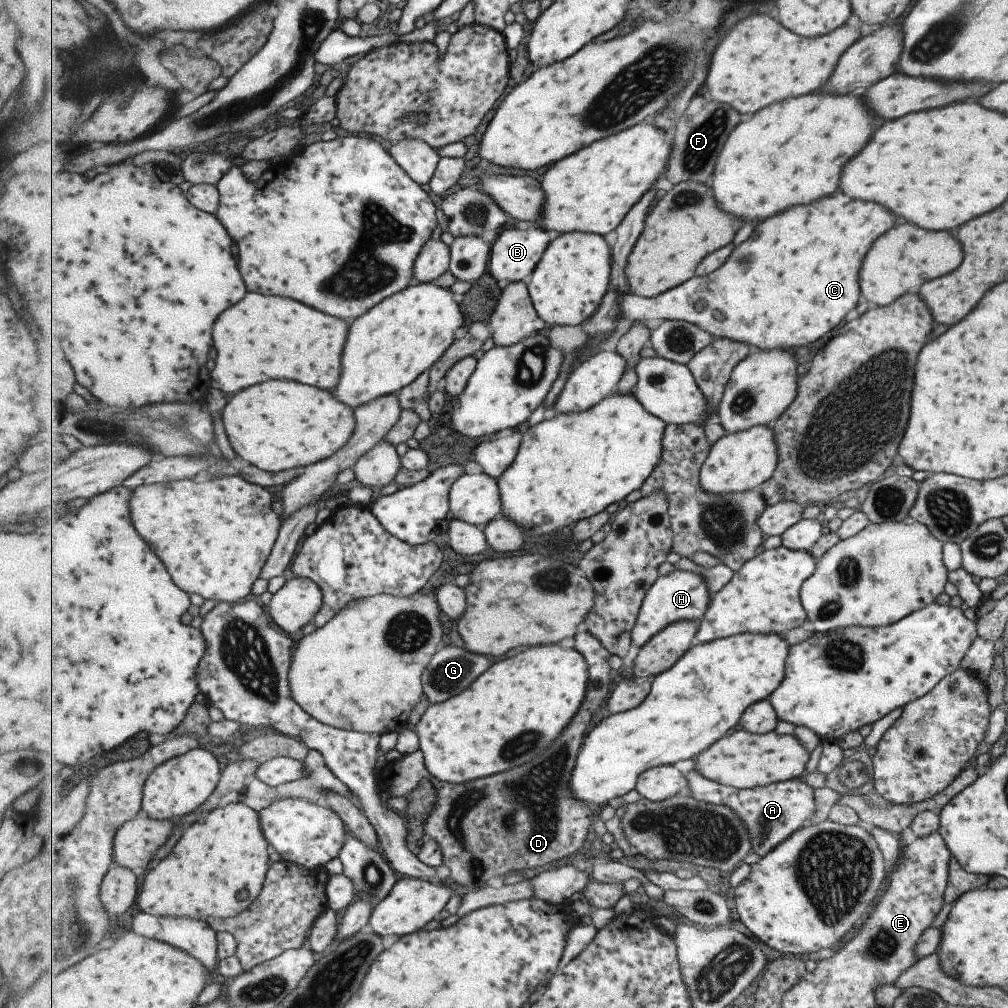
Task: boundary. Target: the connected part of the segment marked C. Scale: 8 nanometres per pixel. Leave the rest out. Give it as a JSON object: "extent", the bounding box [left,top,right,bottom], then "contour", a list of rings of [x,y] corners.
{"extent":[619,192,895,350],"contour":[[[839,192],[827,196],[825,200],[817,200],[817,204],[791,208],[789,212],[757,226],[753,236],[738,245],[729,260],[713,274],[695,276],[656,297],[641,297],[633,293],[621,296],[619,320],[632,322],[632,326],[653,320],[687,320],[711,332],[714,338],[745,342],[760,350],[791,350],[809,346],[831,332],[845,318],[845,314],[855,308],[859,298],[859,264],[873,240],[893,226],[893,220],[895,216],[879,204],[855,202]]]}

